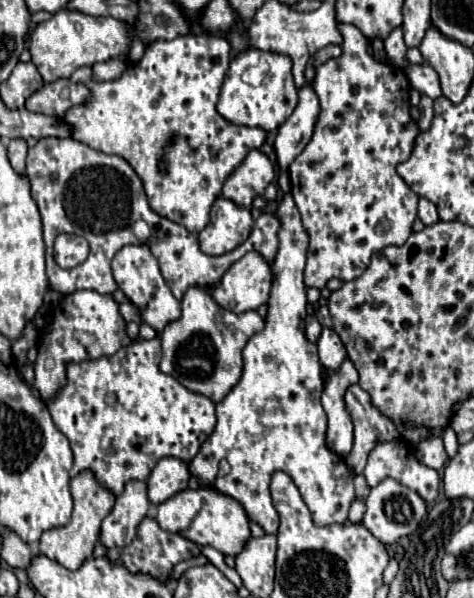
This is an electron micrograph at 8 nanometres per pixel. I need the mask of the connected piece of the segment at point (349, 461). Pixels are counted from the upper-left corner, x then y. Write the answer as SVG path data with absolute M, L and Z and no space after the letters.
M359 384L349 386L343 400L355 428L353 450L351 454L347 454L345 464L353 474L361 474L371 448L377 442L401 438L401 434L397 432L397 426L391 422L391 418L387 418L373 406L371 396Z

